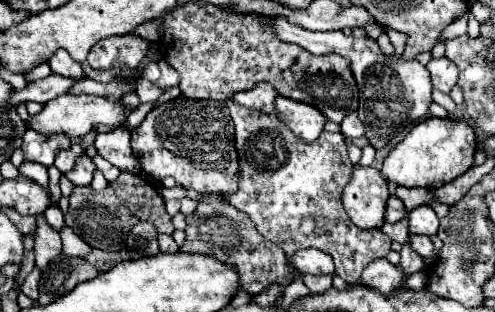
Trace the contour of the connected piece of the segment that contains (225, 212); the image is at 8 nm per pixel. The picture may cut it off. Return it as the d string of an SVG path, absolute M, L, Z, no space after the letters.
M222 201L198 203L198 209L194 211L194 215L190 215L186 219L186 223L188 223L186 241L180 247L180 251L210 255L218 261L224 261L224 265L232 265L240 277L242 291L246 291L250 295L258 295L274 283L280 283L280 285L290 283L286 279L286 275L290 271L286 265L286 261L288 261L286 253L280 247L276 247L274 243L268 243L268 239L264 239L256 231L256 227L248 219L248 215L238 211L236 207L222 203Z

